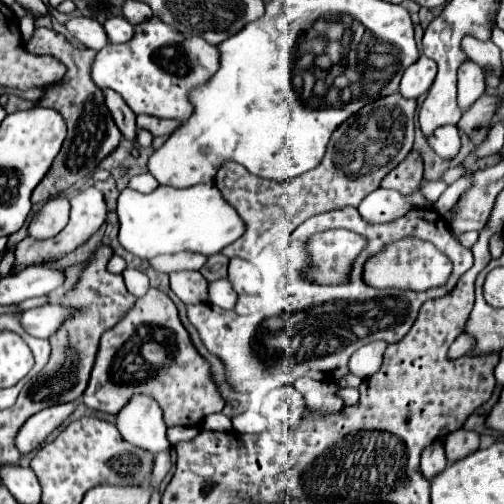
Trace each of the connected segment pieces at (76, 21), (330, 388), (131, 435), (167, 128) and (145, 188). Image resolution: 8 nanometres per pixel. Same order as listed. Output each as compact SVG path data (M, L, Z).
M71 17L67 23L65 23L67 31L85 47L89 49L103 49L109 41L105 37L105 31L101 27L101 23L97 23L95 19L85 19L85 17Z
M295 379L295 389L299 393L303 393L307 407L319 413L327 413L327 411L339 411L343 409L343 401L335 395L335 391L339 389L339 385L335 383L321 383L321 381L313 381L313 379Z
M135 395L135 399L129 399L129 405L117 413L117 429L125 441L155 455L169 447L161 407L157 401L149 399L149 395Z
M137 115L137 127L147 129L153 137L157 135L171 135L181 123L175 119L159 119L159 117L149 117L149 115Z
M143 173L143 175L137 175L129 181L129 187L131 189L139 189L141 193L151 193L155 187L157 187L157 179L151 175L151 173Z

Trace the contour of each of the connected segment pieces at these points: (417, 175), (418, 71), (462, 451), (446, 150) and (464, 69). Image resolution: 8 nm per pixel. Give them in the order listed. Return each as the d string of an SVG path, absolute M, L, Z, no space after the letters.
M411 151L401 165L397 165L383 181L381 189L395 189L401 195L411 195L423 179L423 157Z
M421 55L417 63L407 67L407 71L401 79L399 93L403 97L419 97L425 91L429 91L429 87L435 81L435 75L437 75L437 63L425 55Z
M457 429L445 437L445 453L447 461L459 461L461 457L473 453L479 449L479 433L477 431L467 431L467 429Z
M445 125L435 129L433 135L427 137L427 143L431 145L431 149L443 157L443 159L453 159L459 149L461 149L461 137L459 137L459 129L455 125Z
M465 61L465 63L461 63L457 77L459 77L459 97L457 97L457 101L459 101L459 107L465 111L483 95L485 75L483 75L483 69L477 63Z

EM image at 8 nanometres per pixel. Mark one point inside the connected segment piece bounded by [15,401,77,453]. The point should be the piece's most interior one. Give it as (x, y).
(34, 432)

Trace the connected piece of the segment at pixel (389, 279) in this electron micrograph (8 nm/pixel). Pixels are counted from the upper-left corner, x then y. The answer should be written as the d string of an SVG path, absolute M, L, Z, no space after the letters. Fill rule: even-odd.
M405 237L391 245L385 245L379 253L369 257L363 267L363 279L371 287L377 289L409 289L409 291L427 291L441 287L449 281L449 275L453 271L453 263L447 255L443 255L433 243L417 239L417 237Z

